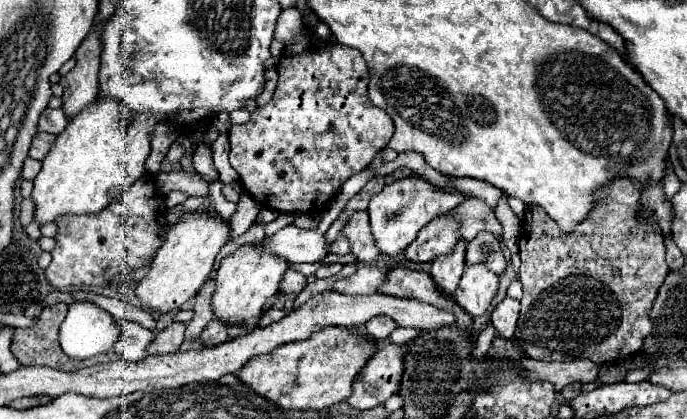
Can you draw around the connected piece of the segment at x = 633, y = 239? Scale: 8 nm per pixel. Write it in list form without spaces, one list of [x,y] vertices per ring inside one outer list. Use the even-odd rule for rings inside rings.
[[[620,178],[616,180],[610,188],[606,188],[602,192],[602,196],[598,196],[598,204],[594,206],[594,210],[590,212],[590,216],[576,226],[576,230],[572,234],[565,234],[560,230],[558,224],[554,220],[550,220],[550,216],[540,208],[540,206],[526,206],[526,216],[522,222],[522,234],[520,234],[520,258],[522,258],[522,266],[520,266],[520,282],[524,286],[524,296],[522,296],[522,308],[520,308],[520,320],[516,326],[516,334],[514,340],[524,348],[524,352],[534,358],[534,360],[558,360],[558,362],[566,362],[566,360],[576,360],[576,358],[588,358],[596,364],[604,364],[604,362],[612,362],[612,360],[622,360],[622,358],[630,358],[636,352],[640,352],[644,338],[652,332],[652,320],[650,320],[650,310],[652,304],[656,300],[658,288],[662,286],[666,274],[668,274],[668,266],[666,266],[666,250],[664,250],[664,238],[660,234],[658,224],[652,222],[638,222],[636,214],[640,210],[640,188],[636,188],[636,184],[628,178]]]

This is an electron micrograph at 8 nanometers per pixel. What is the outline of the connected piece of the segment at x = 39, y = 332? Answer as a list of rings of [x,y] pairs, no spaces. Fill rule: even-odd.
[[[64,304],[44,306],[40,316],[38,316],[38,322],[34,326],[14,328],[10,350],[20,360],[20,364],[26,364],[26,366],[50,366],[50,368],[64,370],[64,372],[74,372],[74,370],[80,370],[80,368],[90,364],[90,360],[82,362],[82,360],[72,360],[72,358],[64,356],[64,352],[60,348],[60,342],[58,342],[58,328],[62,324],[64,314],[66,314],[66,306]]]

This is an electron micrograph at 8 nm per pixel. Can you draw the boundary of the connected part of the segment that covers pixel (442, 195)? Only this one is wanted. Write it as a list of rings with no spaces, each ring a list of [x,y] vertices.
[[[410,174],[408,178],[386,184],[378,194],[370,198],[370,204],[368,204],[368,214],[370,214],[376,246],[380,248],[382,254],[396,256],[398,252],[402,252],[408,244],[416,240],[420,228],[424,228],[432,218],[436,218],[438,214],[446,214],[448,210],[456,208],[462,202],[464,202],[464,196],[456,192],[442,192],[434,188],[428,180],[416,174]]]

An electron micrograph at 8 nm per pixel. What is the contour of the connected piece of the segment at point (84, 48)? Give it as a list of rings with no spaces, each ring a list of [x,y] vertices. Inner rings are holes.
[[[98,24],[82,40],[76,50],[76,66],[66,74],[66,88],[62,96],[66,118],[76,116],[84,108],[84,104],[90,104],[98,98],[98,70],[102,54],[100,30],[102,26]]]

